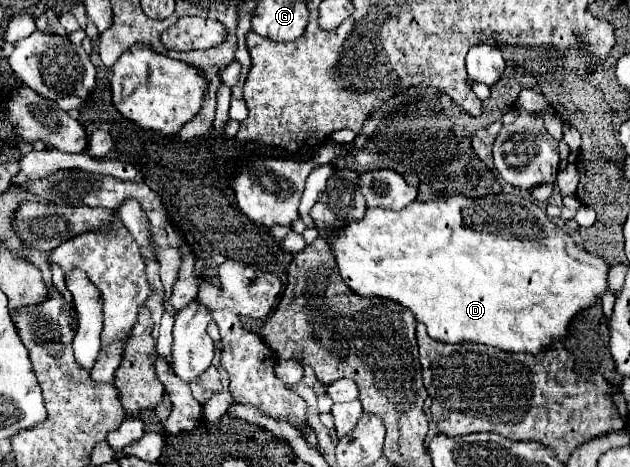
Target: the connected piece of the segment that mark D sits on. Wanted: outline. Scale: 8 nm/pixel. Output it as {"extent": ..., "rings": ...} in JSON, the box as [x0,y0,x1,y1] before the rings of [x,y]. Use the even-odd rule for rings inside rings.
{"extent":[326,194,608,354],"rings":[[[492,194],[486,198],[466,198],[466,196],[450,196],[444,200],[430,200],[430,202],[412,202],[408,204],[404,210],[396,212],[396,210],[388,210],[388,208],[368,208],[362,220],[356,222],[346,222],[340,230],[336,230],[336,234],[328,234],[326,236],[330,252],[336,258],[336,268],[338,274],[342,276],[342,280],[348,284],[348,288],[362,296],[362,298],[388,298],[398,302],[400,306],[408,308],[418,322],[422,322],[428,330],[428,336],[440,342],[480,342],[480,344],[490,344],[496,346],[500,350],[506,352],[530,352],[536,354],[542,348],[546,348],[548,344],[552,344],[558,338],[566,336],[566,328],[572,320],[572,316],[576,312],[580,312],[580,308],[588,308],[588,304],[592,304],[592,300],[598,300],[602,292],[608,290],[606,286],[606,278],[608,278],[608,264],[604,264],[604,260],[600,260],[598,256],[586,252],[586,250],[578,250],[578,246],[574,244],[574,240],[568,236],[568,232],[564,228],[556,228],[556,224],[552,224],[546,216],[546,212],[542,212],[540,206],[536,206],[534,202],[518,196],[518,194]]]}

